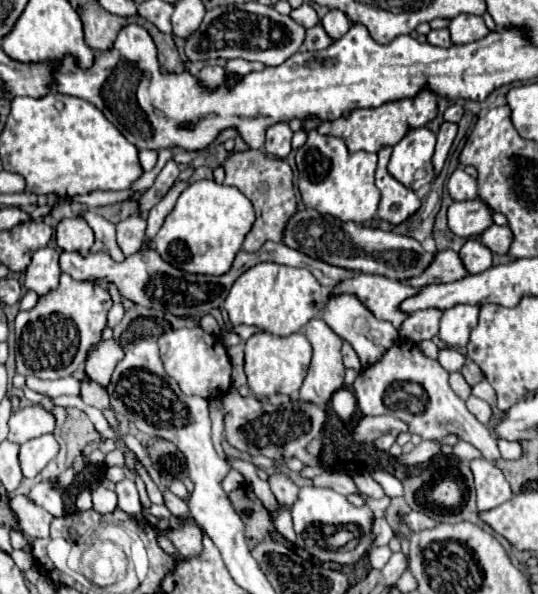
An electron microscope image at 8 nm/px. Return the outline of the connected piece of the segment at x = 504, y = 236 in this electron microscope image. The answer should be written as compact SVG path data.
M492 225L482 233L482 243L486 247L490 247L492 253L508 255L508 247L512 245L512 231L510 231L510 227Z

